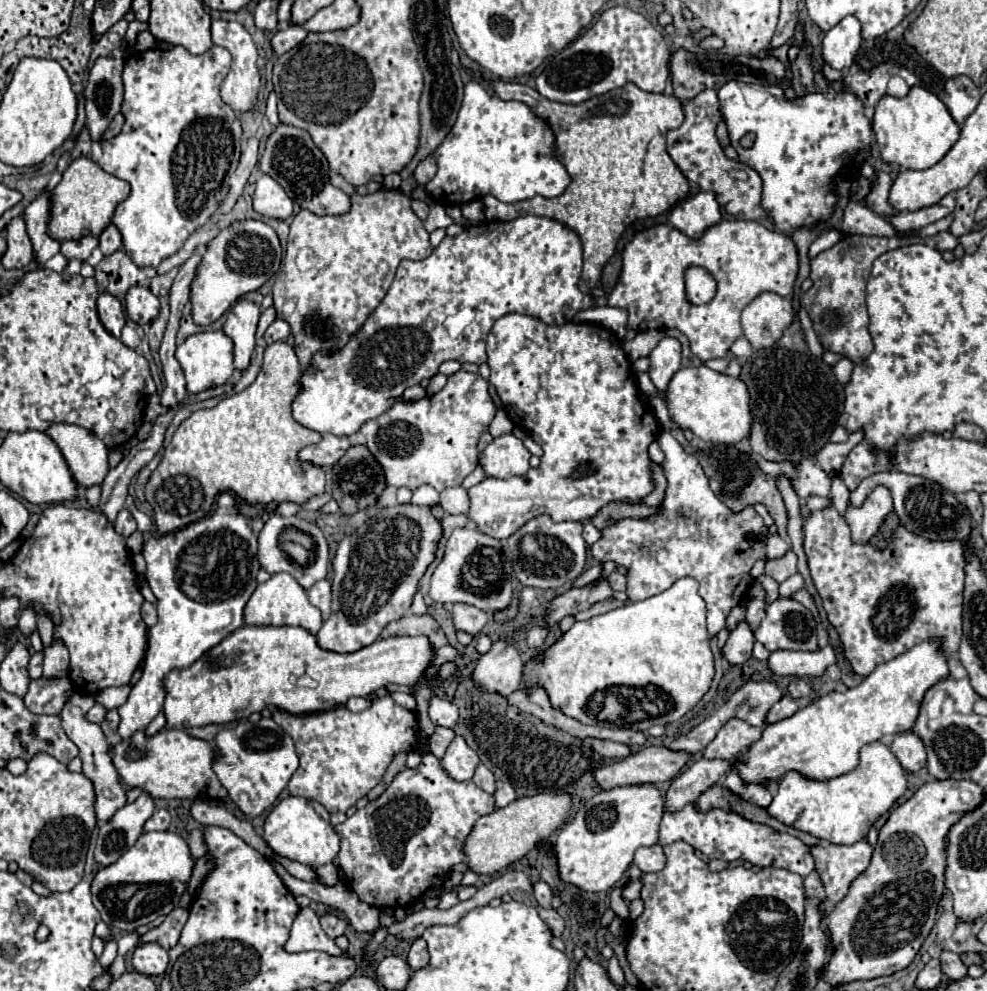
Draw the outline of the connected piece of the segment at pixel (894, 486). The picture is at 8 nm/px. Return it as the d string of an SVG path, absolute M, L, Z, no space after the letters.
M887 470L887 472L879 472L873 474L869 478L865 478L853 492L851 492L851 504L853 506L861 506L863 500L867 498L867 494L877 486L883 484L891 490L893 502L895 502L895 512L899 516L899 520L913 532L923 534L925 538L963 538L967 540L969 532L971 532L971 518L967 514L967 508L955 498L955 494L947 492L945 488L941 488L937 482L931 482L927 478L921 476L909 476L897 470Z

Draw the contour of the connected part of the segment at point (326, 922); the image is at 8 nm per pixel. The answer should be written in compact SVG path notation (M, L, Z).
M327 914L327 916L321 918L321 928L333 940L345 932L345 926L347 926L347 922L341 916L337 916L337 914Z

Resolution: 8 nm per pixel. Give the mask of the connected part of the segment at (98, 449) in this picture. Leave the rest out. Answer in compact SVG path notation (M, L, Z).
M53 424L45 432L59 446L79 486L87 488L103 482L109 472L109 448L95 434L75 424Z

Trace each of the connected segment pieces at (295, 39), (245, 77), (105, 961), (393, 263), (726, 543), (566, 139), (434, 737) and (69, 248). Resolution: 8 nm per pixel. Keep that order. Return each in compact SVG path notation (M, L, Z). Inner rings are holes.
M289 24L285 30L279 30L273 40L271 40L271 46L273 46L273 52L275 54L283 54L291 48L295 48L297 44L301 44L305 40L307 32L303 30L303 26L297 26L297 24Z
M215 20L211 22L211 36L213 42L217 46L223 46L231 52L233 62L231 62L231 70L225 76L223 84L221 84L221 98L225 104L229 104L235 112L247 112L255 106L257 102L257 92L259 92L259 68L257 68L257 48L251 40L251 34L243 28L243 24L239 22L227 22L227 20Z
M109 940L107 944L105 944L105 950L103 950L103 954L99 956L99 964L107 970L109 966L111 966L111 962L115 960L115 956L117 956L117 944L113 942L113 940Z
M381 188L375 194L353 194L351 210L341 216L315 216L309 210L299 210L291 222L283 272L277 276L271 294L275 300L273 306L277 310L277 318L287 320L291 326L295 336L295 354L301 368L305 370L309 366L311 354L319 350L337 350L349 342L351 334L359 330L359 326L387 294L401 260L423 260L431 252L433 248L429 244L429 232L411 210L411 200L397 190ZM287 302L293 302L291 314L285 314Z
M663 430L657 438L661 450L665 452L665 464L663 472L667 476L667 490L665 500L661 504L661 514L647 518L647 520L621 520L617 524L611 524L603 530L603 538L591 546L591 554L599 560L613 560L619 566L625 566L629 570L627 574L627 596L631 600L645 600L651 598L663 590L667 590L673 582L679 578L691 576L701 584L701 598L707 604L707 630L711 636L715 636L721 628L725 628L725 618L731 612L733 606L741 602L741 598L747 594L747 586L753 582L749 576L751 566L759 556L767 558L779 558L789 550L789 544L779 536L767 536L767 528L763 526L763 520L755 514L755 510L749 506L747 510L735 514L719 502L719 498L709 488L707 476L703 474L703 468L697 464L697 458L687 454L683 446L667 432Z
M499 80L493 84L493 90L501 100L519 100L519 102L527 104L531 108L531 112L553 130L553 134L555 134L553 156L571 174L571 186L567 186L567 190L557 198L535 196L531 200L525 200L523 202L525 210L519 210L519 202L507 204L507 202L497 200L495 196L485 196L485 198L481 198L483 208L485 208L485 218L487 220L507 220L507 218L515 218L517 214L529 212L529 214L559 220L559 222L567 224L569 228L573 228L579 234L581 244L583 244L583 272L579 278L579 290L583 294L587 294L599 282L601 270L603 270L605 262L613 256L615 244L617 244L619 236L623 234L623 230L627 228L627 224L631 224L633 220L639 220L639 218L663 214L665 210L669 210L671 206L675 206L689 194L687 178L681 174L681 170L675 166L675 162L671 160L671 156L665 150L665 132L681 126L681 122L683 122L681 102L675 96L643 92L633 82L629 82L621 88L615 88L603 96L589 98L581 104L551 102L551 100L543 98L537 90L533 90L529 86L521 86L517 82Z
M435 728L435 732L429 736L429 752L437 758L443 758L443 754L453 738L455 738L455 734L451 728Z
M83 236L81 240L65 240L65 242L61 242L61 252L63 252L63 256L67 260L77 258L77 260L85 262L97 246L99 246L99 240L95 236Z

